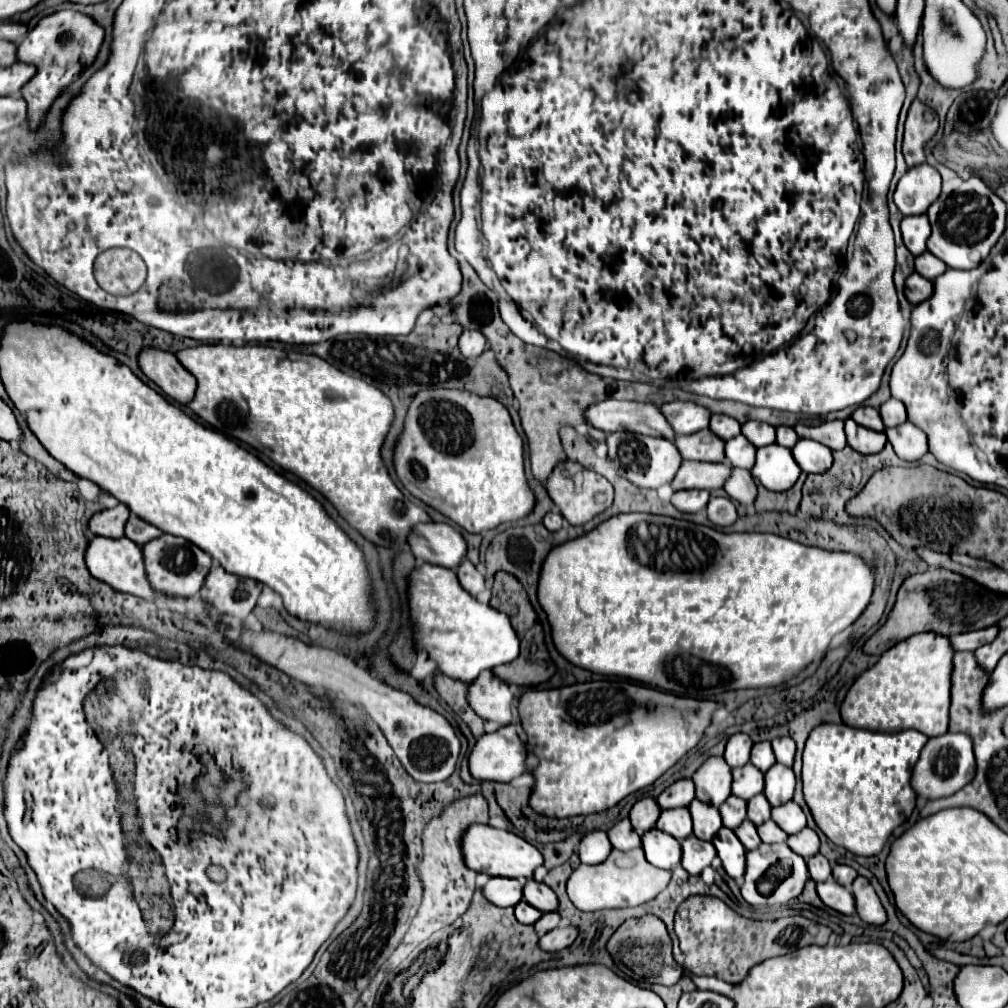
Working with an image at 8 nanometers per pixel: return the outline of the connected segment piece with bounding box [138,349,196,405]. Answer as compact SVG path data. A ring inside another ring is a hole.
M144 349L138 359L144 375L152 379L168 397L172 397L180 405L188 405L194 399L196 379L182 367L176 355L158 349Z

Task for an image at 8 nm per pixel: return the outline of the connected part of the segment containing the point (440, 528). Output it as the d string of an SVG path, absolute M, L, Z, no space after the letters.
M448 523L416 525L408 541L416 557L446 569L456 569L468 551L464 537Z

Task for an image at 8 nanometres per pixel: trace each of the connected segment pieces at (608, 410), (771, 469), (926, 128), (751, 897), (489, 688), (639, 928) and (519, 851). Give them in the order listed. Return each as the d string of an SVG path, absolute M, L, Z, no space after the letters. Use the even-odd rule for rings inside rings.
M606 399L586 409L586 423L606 433L612 431L632 431L654 437L674 439L672 427L666 423L664 415L656 405Z
M774 443L756 451L752 477L758 479L768 491L788 491L798 481L800 467L790 449Z
M918 99L912 101L908 109L906 119L906 131L904 131L904 159L908 167L916 167L926 161L926 143L936 135L938 131L938 115L928 105L920 103Z
M762 843L760 849L746 853L746 875L744 875L744 883L742 883L742 897L752 905L770 905L770 901L772 901L770 897L774 895L778 885L782 881L786 881L786 877L792 877L790 881L796 887L796 895L798 895L800 889L804 887L804 883L810 879L806 861L800 855L796 855L786 843L782 843L782 845Z
M492 671L480 673L480 677L468 687L468 701L472 709L486 717L488 721L496 721L500 725L512 723L512 699L514 693L508 683L500 681Z
M644 915L640 919L628 919L616 929L606 945L616 967L636 983L660 983L674 985L682 977L682 967L672 957L672 941L666 925L656 915Z
M472 825L462 839L462 851L464 851L464 861L470 869L474 871L486 871L488 875L494 877L514 877L514 879L532 879L534 871L544 865L542 853L530 845L528 841L524 841L522 837L502 831L502 829L494 829L488 825Z

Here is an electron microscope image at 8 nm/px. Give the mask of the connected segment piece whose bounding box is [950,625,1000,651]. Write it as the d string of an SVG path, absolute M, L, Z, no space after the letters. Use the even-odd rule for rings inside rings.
M988 627L988 629L980 629L980 631L972 631L972 633L960 633L960 635L952 635L952 647L956 651L976 651L978 647L992 643L1000 633L1000 627Z

